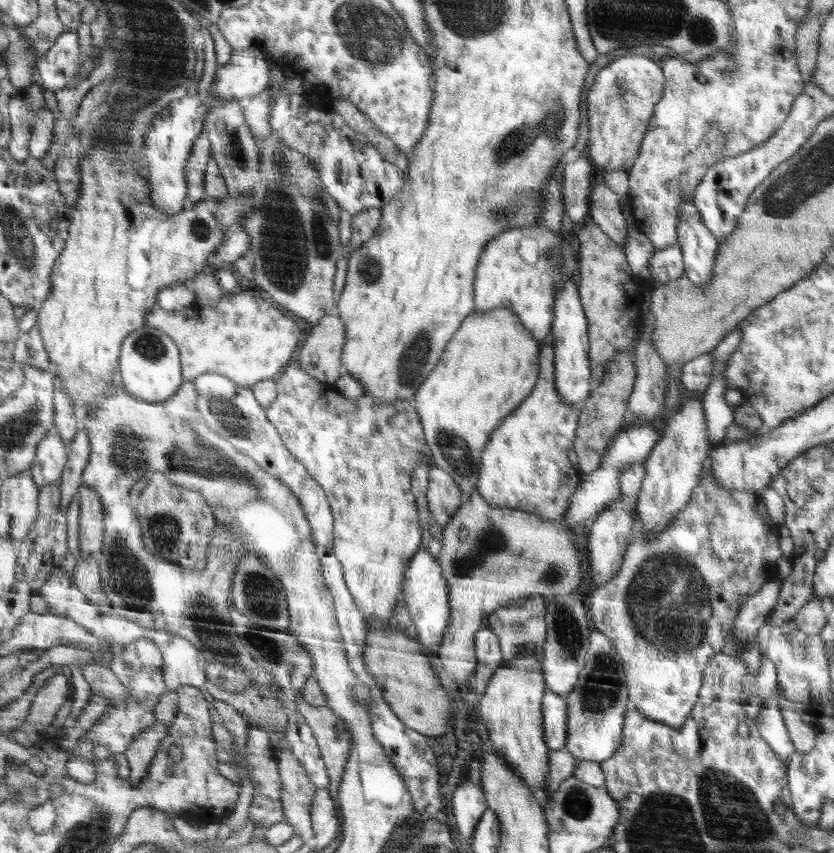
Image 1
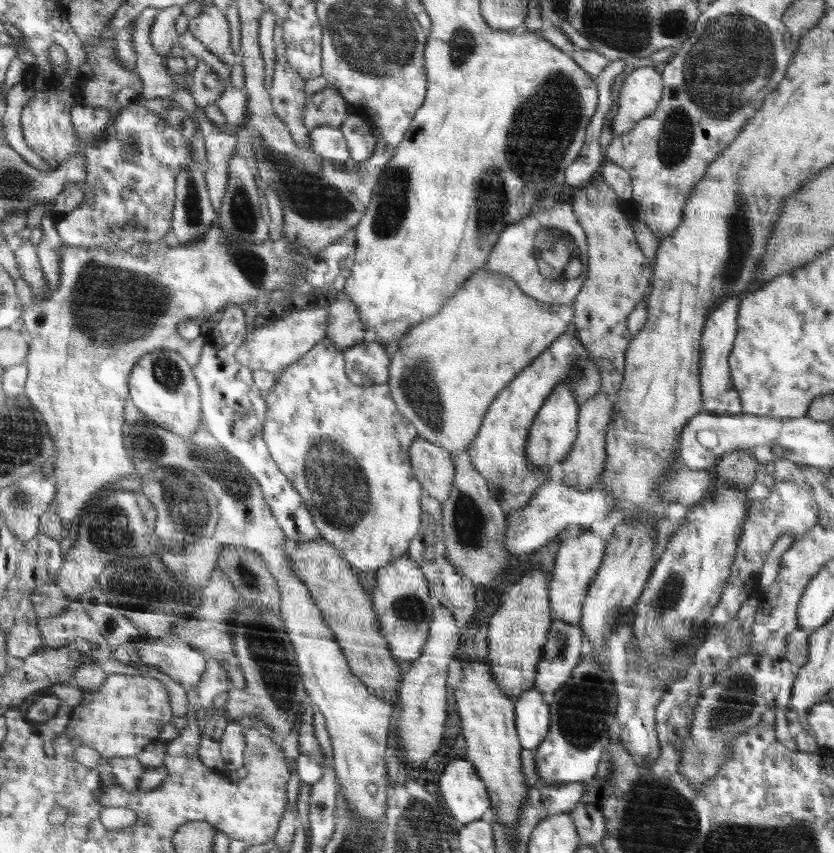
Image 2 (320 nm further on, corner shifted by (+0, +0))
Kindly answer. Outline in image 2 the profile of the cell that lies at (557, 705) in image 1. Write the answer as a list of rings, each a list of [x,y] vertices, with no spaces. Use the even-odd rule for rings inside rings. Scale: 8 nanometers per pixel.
[[[536,689],[514,702],[519,741],[523,748],[536,750],[551,732],[551,706]]]

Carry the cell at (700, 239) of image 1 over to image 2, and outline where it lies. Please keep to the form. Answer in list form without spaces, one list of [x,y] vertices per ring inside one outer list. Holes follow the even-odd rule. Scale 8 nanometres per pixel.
[[[727,296],[717,302],[707,316],[700,341],[700,390],[702,393],[702,410],[716,415],[737,415],[741,413],[742,405],[738,391],[733,385],[730,374],[728,356],[733,348],[738,330],[738,307],[741,296]]]

